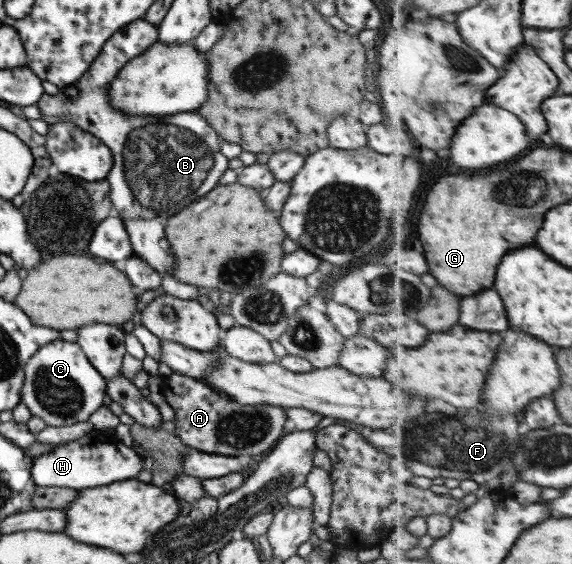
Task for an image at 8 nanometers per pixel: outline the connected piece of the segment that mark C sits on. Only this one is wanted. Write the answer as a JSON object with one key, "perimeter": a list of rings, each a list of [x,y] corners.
{"perimeter":[[[54,339],[41,346],[23,367],[21,399],[29,413],[43,419],[47,426],[67,427],[88,421],[105,397],[105,378],[95,370],[75,342]]]}

